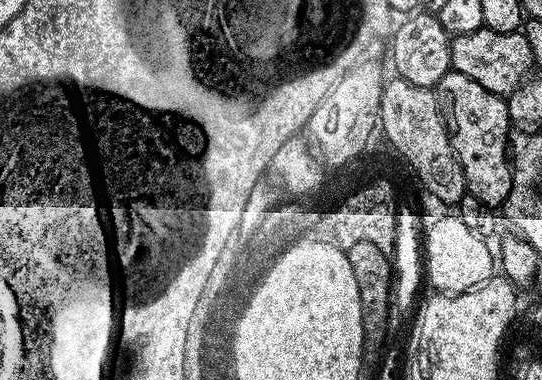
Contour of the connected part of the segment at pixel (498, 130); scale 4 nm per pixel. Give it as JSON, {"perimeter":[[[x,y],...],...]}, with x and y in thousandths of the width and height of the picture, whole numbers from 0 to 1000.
{"perimeter":[[[834,184],[806,218],[803,239],[806,261],[814,266],[814,297],[821,313],[828,371],[854,437],[863,503],[904,542],[930,539],[946,487],[946,447],[939,413],[943,400],[943,329],[937,271],[906,237],[891,237],[891,226],[884,226],[884,216],[862,205],[862,195],[847,195]]]}

